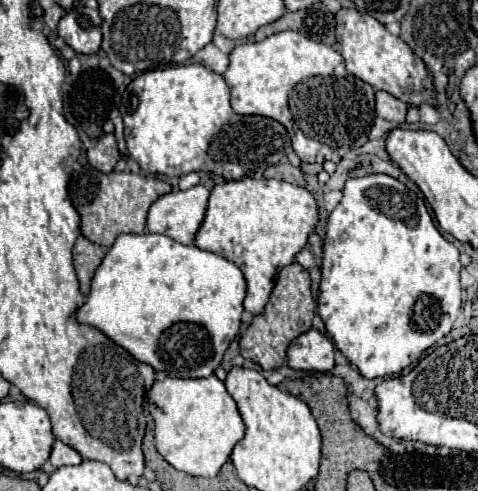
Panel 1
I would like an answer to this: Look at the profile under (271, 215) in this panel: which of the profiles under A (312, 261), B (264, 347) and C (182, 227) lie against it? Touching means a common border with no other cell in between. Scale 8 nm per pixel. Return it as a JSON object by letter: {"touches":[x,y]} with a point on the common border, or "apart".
{"A":{"touches":[305,245]},"B":{"touches":[273,287]},"C":{"touches":[204,215]}}

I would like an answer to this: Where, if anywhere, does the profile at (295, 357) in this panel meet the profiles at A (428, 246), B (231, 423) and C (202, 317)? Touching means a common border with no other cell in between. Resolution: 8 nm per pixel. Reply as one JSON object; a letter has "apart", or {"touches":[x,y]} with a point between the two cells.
{"A":{"touches":[330,339]},"B":"apart","C":"apart"}

